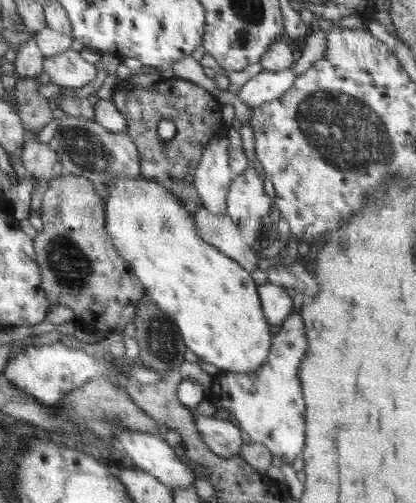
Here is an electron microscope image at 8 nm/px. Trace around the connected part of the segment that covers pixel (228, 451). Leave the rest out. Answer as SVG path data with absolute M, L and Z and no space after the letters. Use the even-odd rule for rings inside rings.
M193 409L196 417L196 427L200 437L204 439L213 453L222 458L237 456L244 445L241 431L229 420L218 419L214 416L204 416Z

